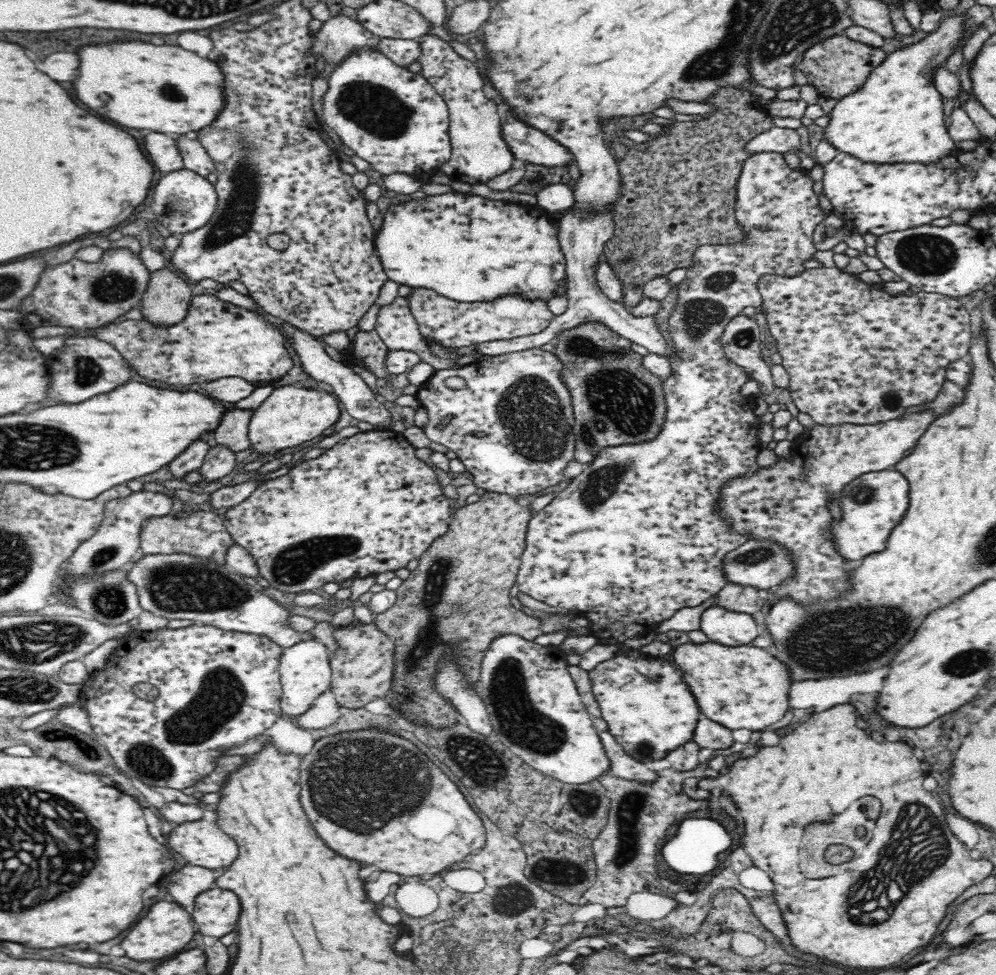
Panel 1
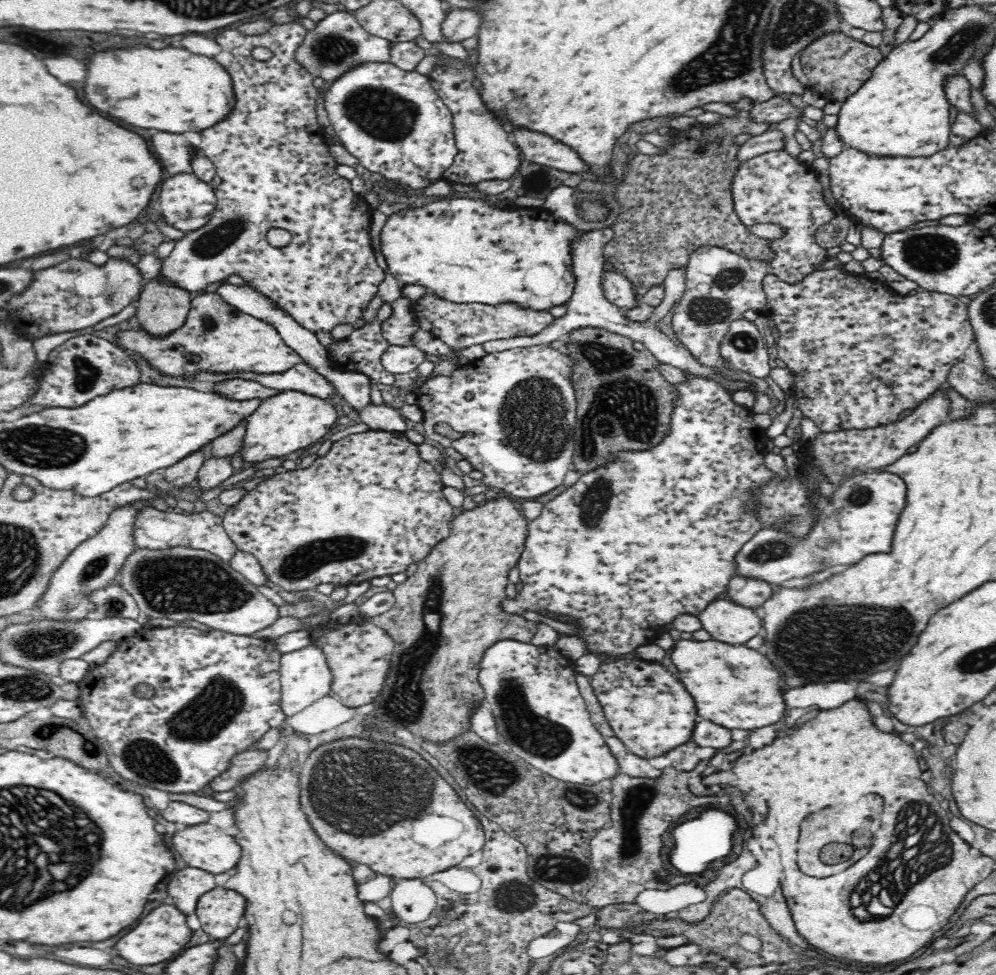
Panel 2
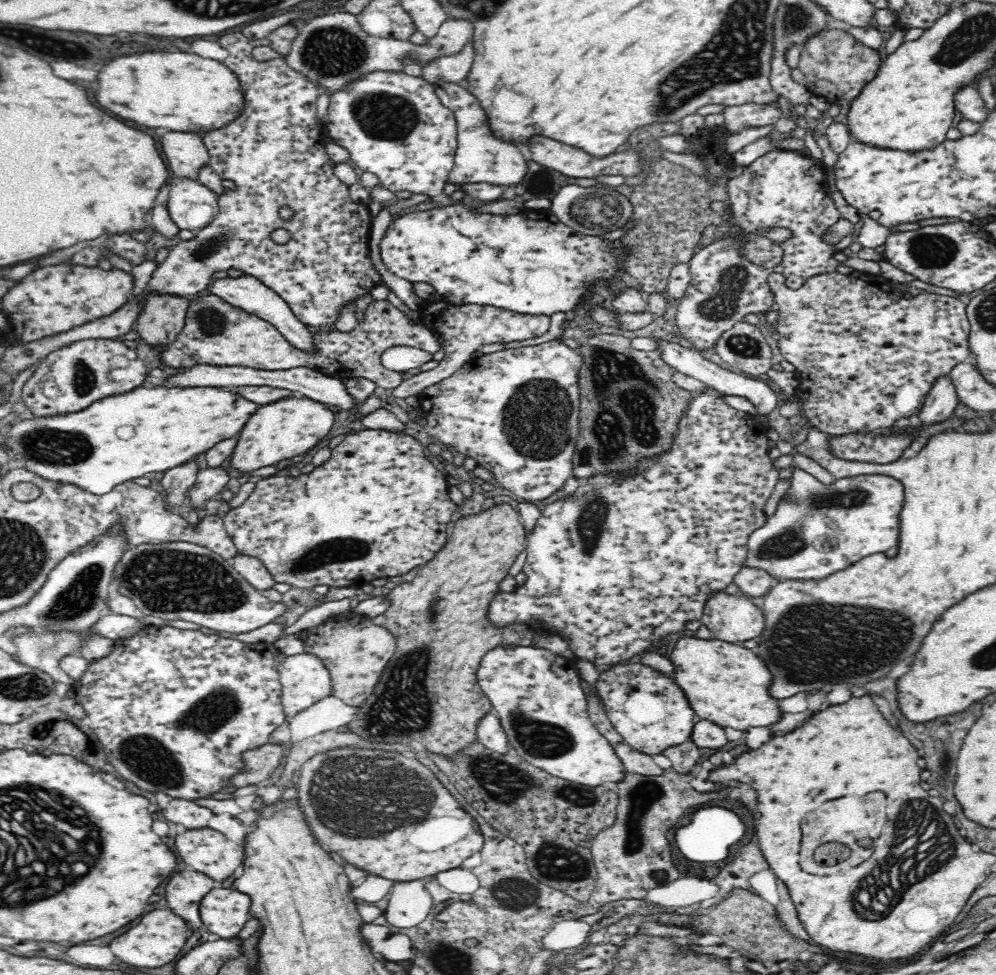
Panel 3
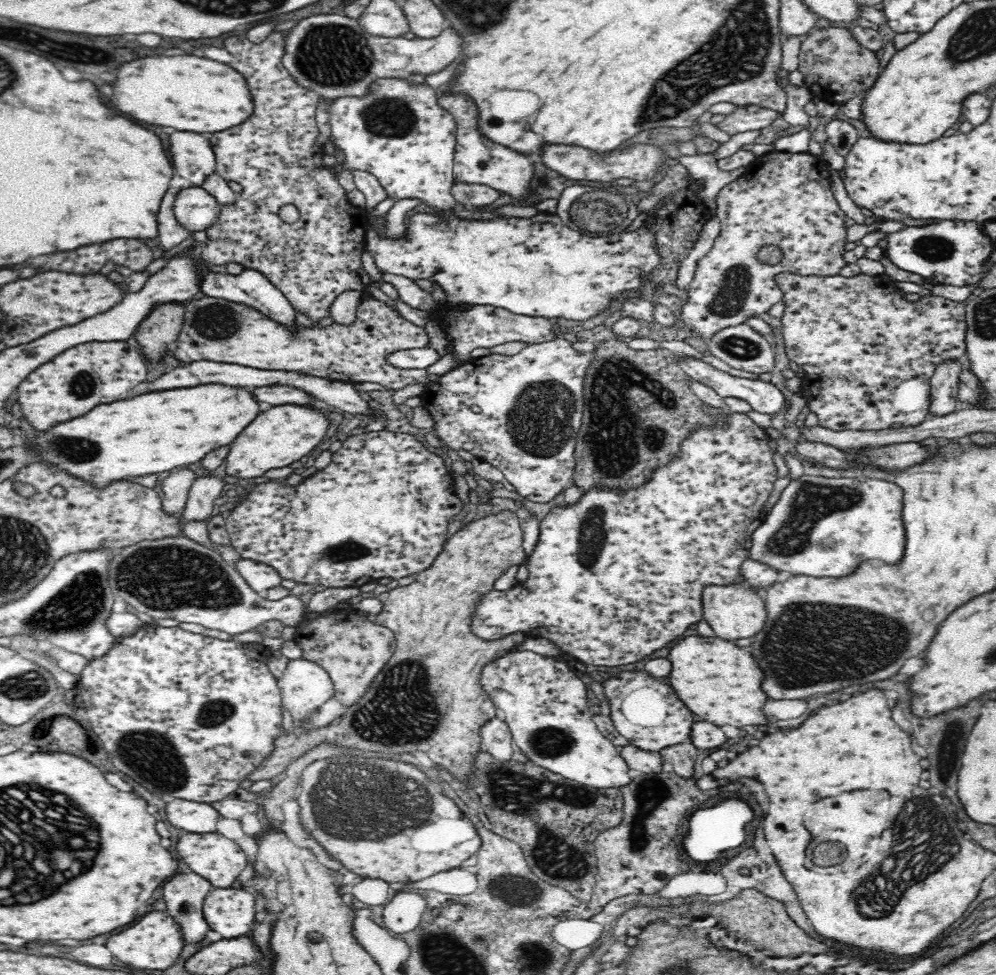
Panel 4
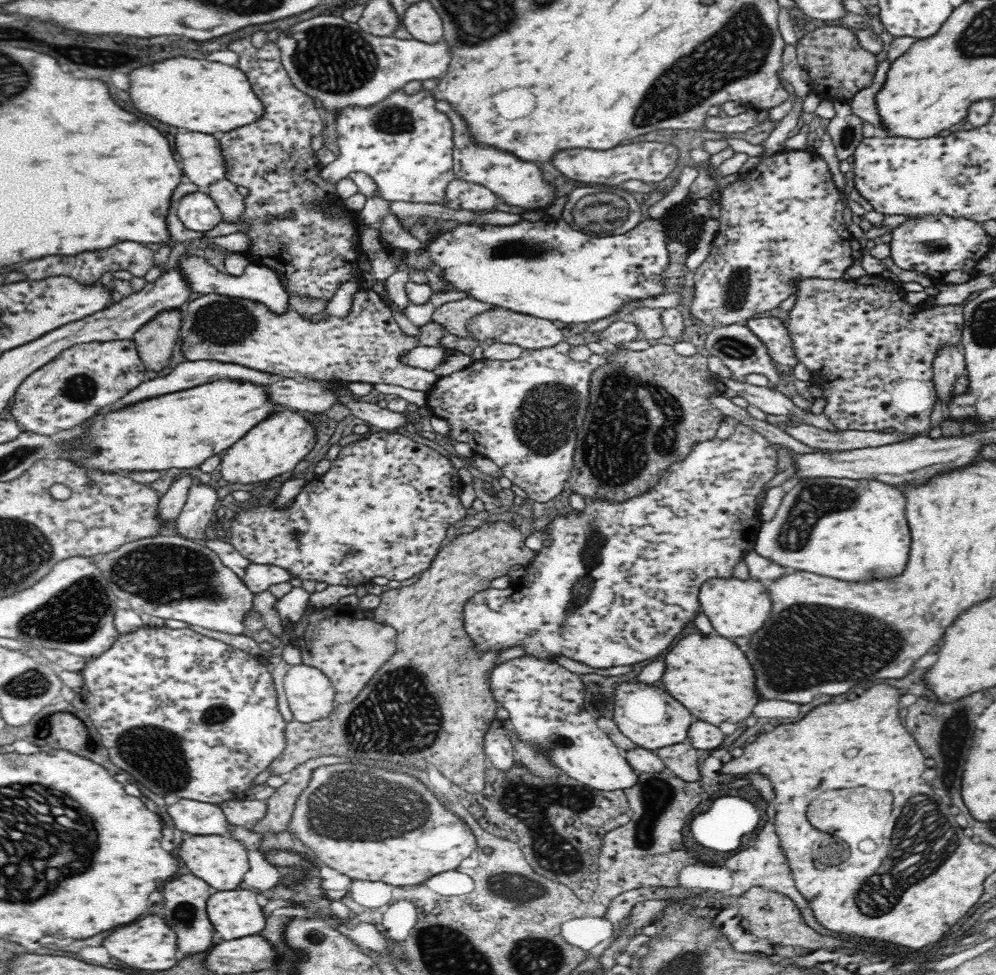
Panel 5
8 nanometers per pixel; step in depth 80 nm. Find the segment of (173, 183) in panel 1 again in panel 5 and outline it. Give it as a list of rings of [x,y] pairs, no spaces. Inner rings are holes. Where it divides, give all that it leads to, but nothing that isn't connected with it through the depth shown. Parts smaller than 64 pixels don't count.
[[[204,190],[186,194],[179,201],[176,212],[184,226],[198,235],[208,232],[223,220],[218,206]]]

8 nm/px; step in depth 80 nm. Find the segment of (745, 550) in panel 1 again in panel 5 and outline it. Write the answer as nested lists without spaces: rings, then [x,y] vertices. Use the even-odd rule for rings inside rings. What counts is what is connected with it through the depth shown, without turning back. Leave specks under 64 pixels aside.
[[[796,479],[786,487],[775,515],[762,523],[753,550],[780,567],[838,580],[898,576],[910,552],[905,500],[894,485],[878,480]]]

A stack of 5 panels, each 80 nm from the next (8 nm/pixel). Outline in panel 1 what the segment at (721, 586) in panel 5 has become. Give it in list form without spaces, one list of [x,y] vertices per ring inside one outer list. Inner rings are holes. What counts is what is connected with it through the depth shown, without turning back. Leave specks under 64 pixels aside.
[[[716,605],[702,612],[699,629],[710,641],[724,646],[750,644],[759,636],[758,625],[752,615],[728,611]]]

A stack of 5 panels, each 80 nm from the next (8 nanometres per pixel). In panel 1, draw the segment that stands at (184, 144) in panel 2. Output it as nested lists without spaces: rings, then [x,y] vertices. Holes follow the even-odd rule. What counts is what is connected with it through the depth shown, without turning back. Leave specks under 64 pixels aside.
[[[150,132],[142,140],[144,150],[148,152],[148,158],[156,170],[168,173],[174,170],[184,169],[182,156],[175,144],[175,138],[171,135]]]

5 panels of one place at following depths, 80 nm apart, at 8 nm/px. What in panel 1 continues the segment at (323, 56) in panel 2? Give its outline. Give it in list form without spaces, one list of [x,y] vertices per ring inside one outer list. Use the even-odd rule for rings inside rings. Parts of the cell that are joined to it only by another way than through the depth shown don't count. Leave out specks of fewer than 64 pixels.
[[[344,15],[331,17],[323,22],[322,29],[313,34],[311,52],[324,56],[328,64],[338,64],[352,50],[362,46],[376,46],[379,37],[362,26],[360,21]]]

